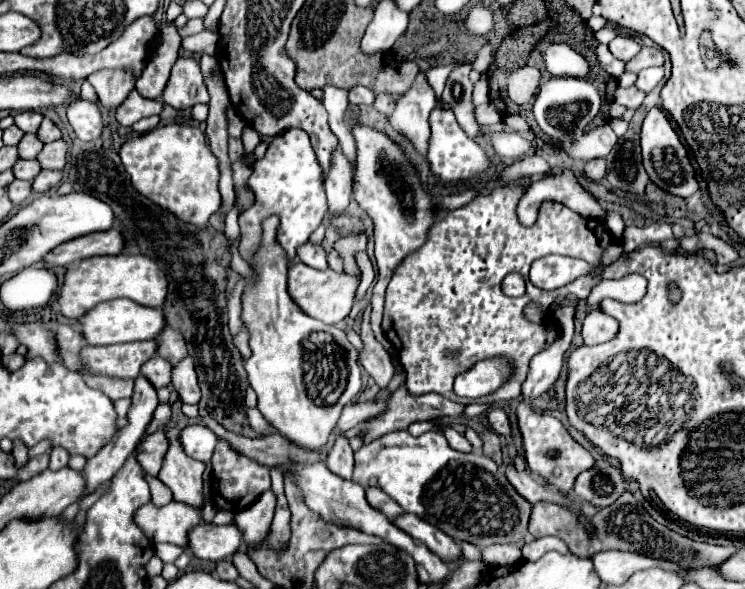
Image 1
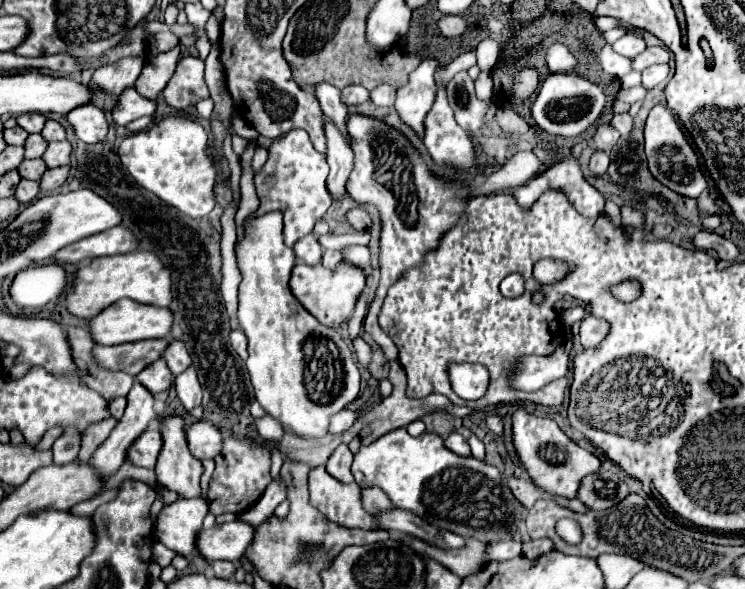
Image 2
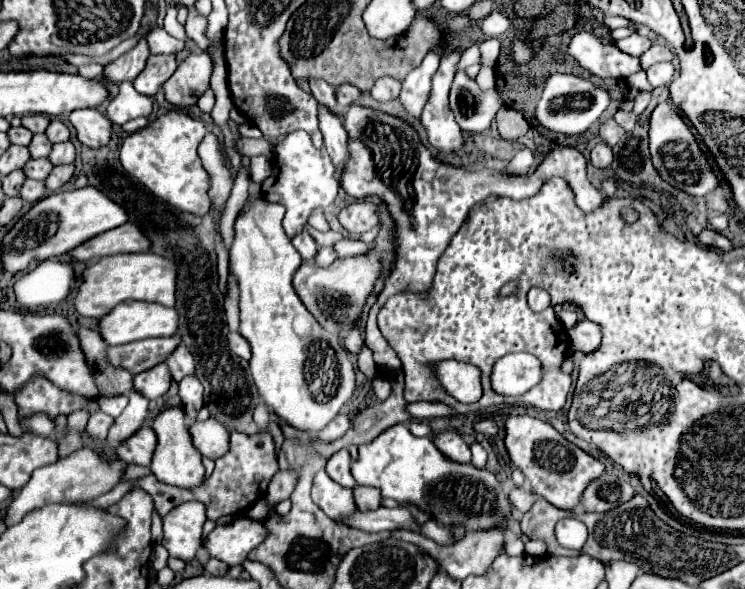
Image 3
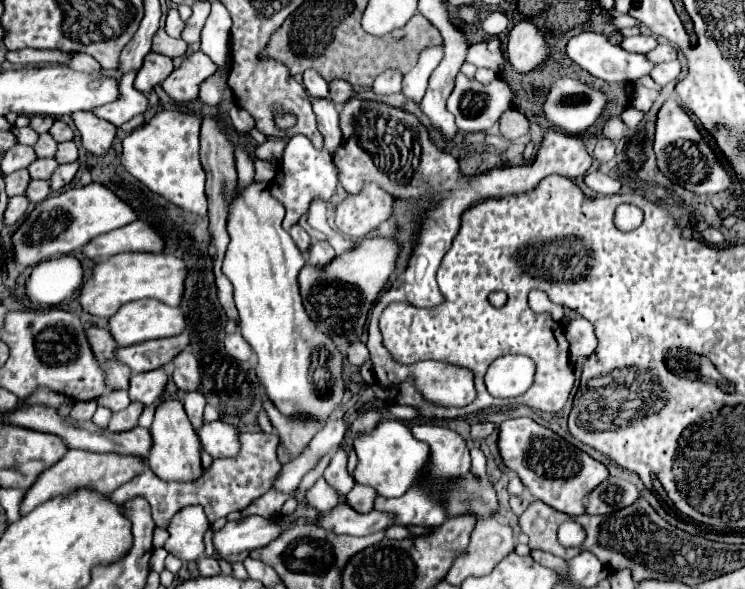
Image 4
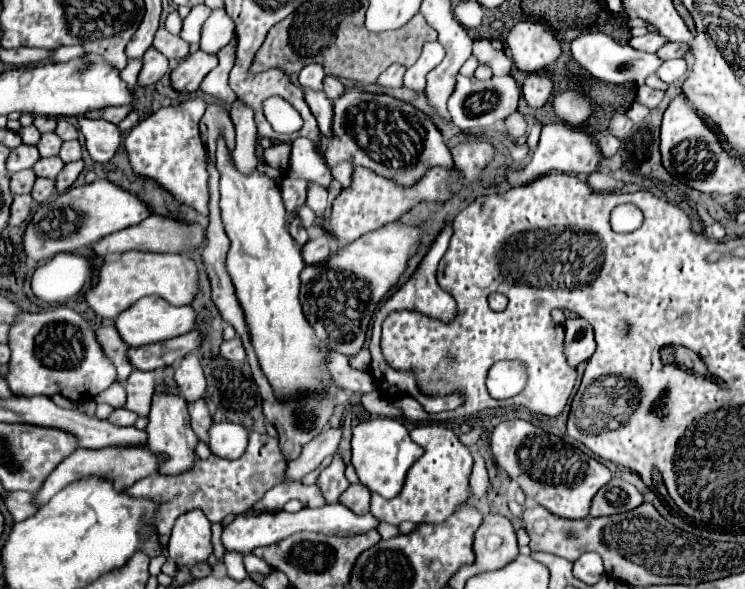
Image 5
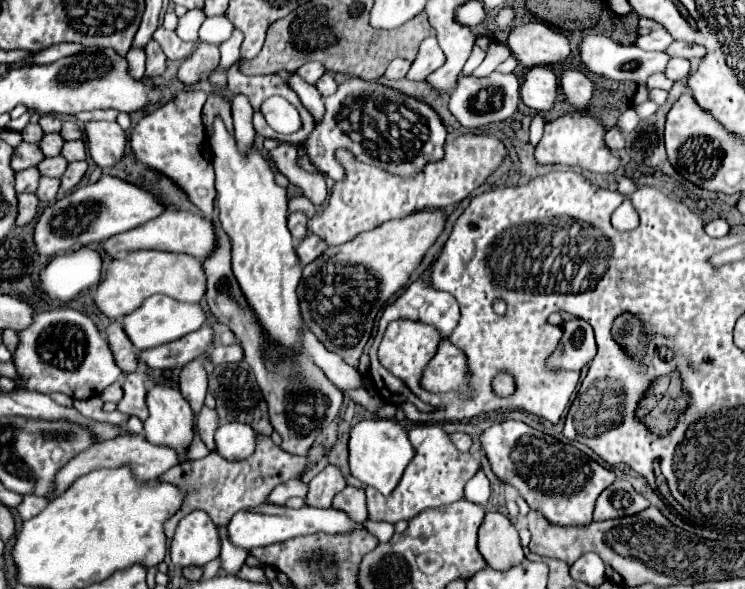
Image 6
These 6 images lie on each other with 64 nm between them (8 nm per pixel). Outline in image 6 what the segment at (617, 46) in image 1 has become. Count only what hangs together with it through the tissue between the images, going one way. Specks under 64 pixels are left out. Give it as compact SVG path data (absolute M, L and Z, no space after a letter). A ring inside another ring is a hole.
M654 28L650 34L638 36L634 42L634 46L642 50L666 50L670 44L672 44L672 36L668 36L664 28Z

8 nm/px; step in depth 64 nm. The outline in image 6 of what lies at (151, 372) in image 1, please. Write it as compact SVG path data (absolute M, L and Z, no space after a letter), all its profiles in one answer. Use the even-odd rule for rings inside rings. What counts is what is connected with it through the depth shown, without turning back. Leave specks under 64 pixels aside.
M132 372L124 380L124 398L118 402L118 410L126 412L130 416L138 416L140 420L148 418L148 408L146 408L146 374Z

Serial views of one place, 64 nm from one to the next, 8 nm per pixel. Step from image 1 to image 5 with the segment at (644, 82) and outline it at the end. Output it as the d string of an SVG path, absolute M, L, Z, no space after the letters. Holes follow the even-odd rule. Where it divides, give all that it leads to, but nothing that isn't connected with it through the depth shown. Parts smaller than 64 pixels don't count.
M676 58L676 60L664 62L664 64L658 68L656 76L658 76L662 82L672 84L672 82L680 80L680 78L684 76L684 72L686 72L686 62L684 62L682 58Z

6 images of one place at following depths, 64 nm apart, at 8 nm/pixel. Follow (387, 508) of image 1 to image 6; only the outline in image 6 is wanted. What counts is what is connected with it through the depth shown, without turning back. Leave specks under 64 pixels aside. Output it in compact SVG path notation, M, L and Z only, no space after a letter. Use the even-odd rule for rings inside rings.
M346 486L336 496L336 500L334 500L332 506L348 512L354 520L366 520L368 518L368 514L366 514L366 494L364 494L364 488Z

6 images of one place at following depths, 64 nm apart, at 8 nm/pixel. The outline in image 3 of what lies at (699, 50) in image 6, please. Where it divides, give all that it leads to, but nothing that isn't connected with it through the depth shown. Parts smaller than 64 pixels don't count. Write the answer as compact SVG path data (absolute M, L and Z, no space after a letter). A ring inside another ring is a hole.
M650 46L642 56L640 56L640 64L644 66L644 70L656 62L666 62L666 60L672 60L672 52L666 48L666 46Z

